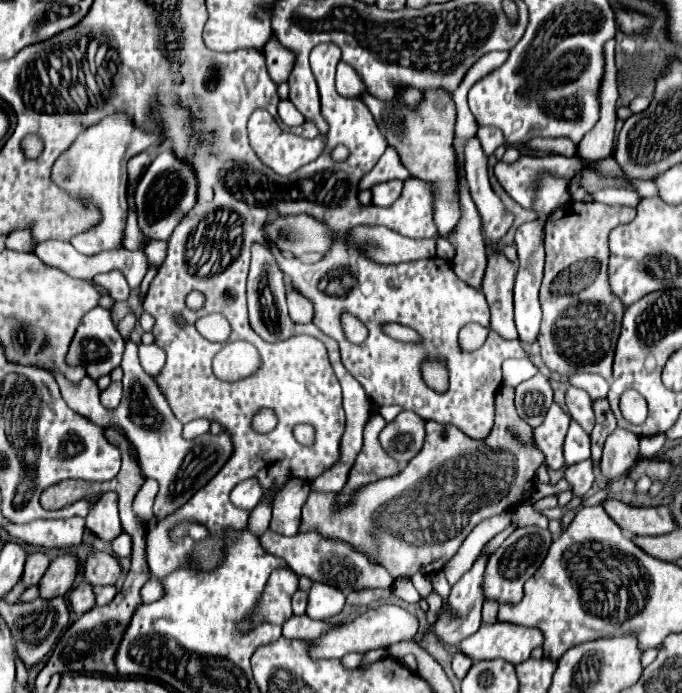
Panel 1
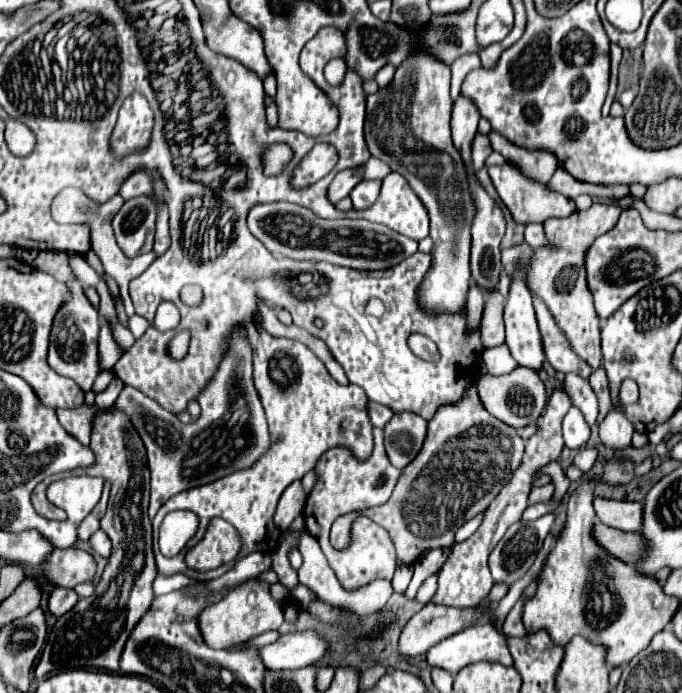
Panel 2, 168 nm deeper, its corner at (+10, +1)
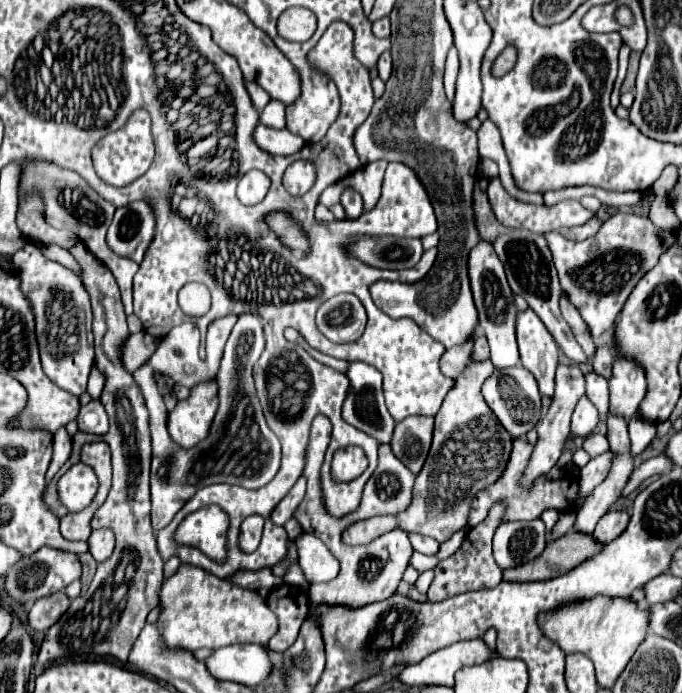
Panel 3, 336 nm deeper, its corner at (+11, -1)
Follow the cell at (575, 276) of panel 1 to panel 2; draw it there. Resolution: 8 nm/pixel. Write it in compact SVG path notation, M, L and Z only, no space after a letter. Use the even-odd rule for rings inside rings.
M592 204L588 210L574 212L568 218L550 218L544 222L546 236L550 242L556 244L554 250L540 248L530 262L530 282L528 286L544 298L546 306L554 314L560 330L570 338L572 348L578 356L582 356L592 370L602 366L602 352L600 352L600 320L594 310L592 294L586 284L586 270L584 270L584 254L586 248L604 232L614 228L620 216L620 206L614 204Z

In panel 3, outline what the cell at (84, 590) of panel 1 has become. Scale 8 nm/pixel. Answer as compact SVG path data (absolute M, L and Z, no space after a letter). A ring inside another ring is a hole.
M55 592L51 596L39 598L29 610L29 626L35 630L49 630L65 610L69 608L69 598L65 592Z

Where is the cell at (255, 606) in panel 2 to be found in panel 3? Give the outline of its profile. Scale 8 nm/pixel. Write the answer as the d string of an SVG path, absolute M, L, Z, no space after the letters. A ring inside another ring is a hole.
M181 564L179 570L163 580L161 588L163 614L157 620L161 636L169 646L199 650L199 648L223 648L229 644L267 644L277 634L277 616L269 610L267 602L257 590L239 588L221 580L197 566Z

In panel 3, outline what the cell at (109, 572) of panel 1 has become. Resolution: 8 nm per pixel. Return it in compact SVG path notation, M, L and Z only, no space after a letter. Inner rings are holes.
M41 548L31 556L23 556L21 562L17 562L9 572L7 572L7 582L5 590L19 602L35 602L43 596L55 594L63 588L67 588L71 582L81 578L81 562L77 554L57 550L57 548Z

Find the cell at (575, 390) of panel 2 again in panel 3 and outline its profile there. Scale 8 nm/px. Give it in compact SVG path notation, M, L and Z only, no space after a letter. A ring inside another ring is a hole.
M589 372L585 374L585 396L595 404L595 408L599 410L599 414L607 414L609 410L609 388L607 388L607 382L597 376L595 372Z

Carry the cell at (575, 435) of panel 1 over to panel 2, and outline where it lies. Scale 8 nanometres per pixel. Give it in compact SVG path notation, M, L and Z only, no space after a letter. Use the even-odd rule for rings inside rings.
M572 406L562 422L562 434L568 448L584 448L590 438L590 426L584 422L582 412Z

